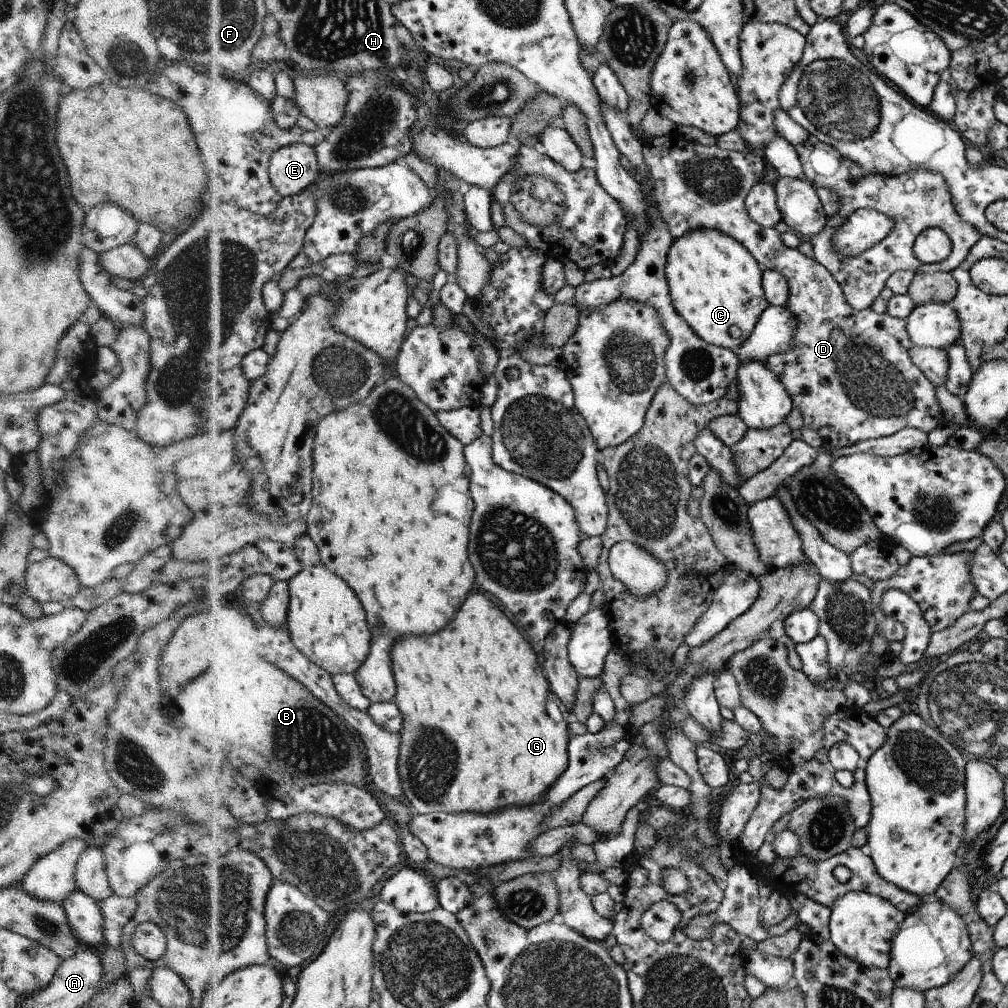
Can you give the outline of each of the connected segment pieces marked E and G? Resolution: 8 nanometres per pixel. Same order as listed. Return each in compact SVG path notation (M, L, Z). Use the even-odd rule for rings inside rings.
M305 142L285 146L274 153L271 179L285 197L302 194L321 176L321 158L317 147Z
M474 592L466 600L466 606L462 610L458 610L458 616L454 618L454 622L446 630L442 630L436 636L422 636L422 638L408 636L404 642L398 640L392 654L394 657L394 672L396 672L396 678L398 679L398 694L395 701L400 706L402 714L404 714L404 728L401 733L401 777L408 801L413 805L418 815L432 813L458 814L460 812L492 814L492 812L506 809L506 806L532 806L532 804L544 800L558 778L562 776L566 768L569 768L569 752L566 752L566 748L569 748L568 740L572 736L568 734L568 714L570 714L570 710L560 702L553 689L550 690L552 688L550 681L544 676L545 671L542 672L542 666L538 662L536 652L526 642L522 632L514 626L514 622L511 622L510 618L500 608L496 608L484 594ZM550 700L555 702L564 714L562 721L554 722L546 714L546 710L548 710L546 704Z

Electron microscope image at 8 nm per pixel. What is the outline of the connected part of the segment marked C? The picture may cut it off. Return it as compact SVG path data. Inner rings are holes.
M694 230L682 238L673 238L665 274L668 276L672 304L698 335L716 346L735 350L744 345L768 306L765 290L762 290L764 277L753 253L744 243L720 230Z

